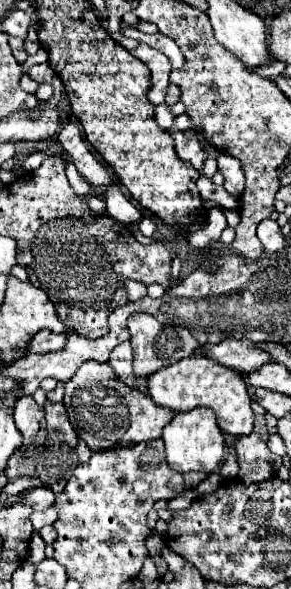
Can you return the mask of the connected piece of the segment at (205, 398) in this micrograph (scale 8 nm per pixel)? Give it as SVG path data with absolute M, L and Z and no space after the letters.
M193 354L167 368L153 372L149 378L149 394L159 406L167 406L173 412L187 412L197 406L207 406L215 412L217 424L223 432L243 436L253 432L253 410L247 384L239 370L221 366L203 354Z

